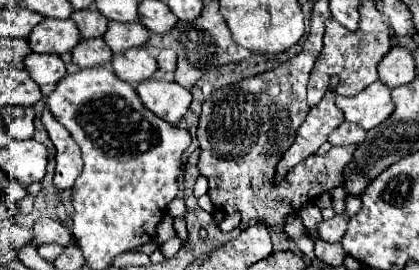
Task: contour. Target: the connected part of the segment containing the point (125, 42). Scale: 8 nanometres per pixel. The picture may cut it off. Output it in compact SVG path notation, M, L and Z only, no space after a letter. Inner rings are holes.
M109 22L109 30L105 32L103 40L117 54L117 52L125 52L129 48L145 46L145 42L149 40L149 30L145 30L139 22L133 22L133 24Z

